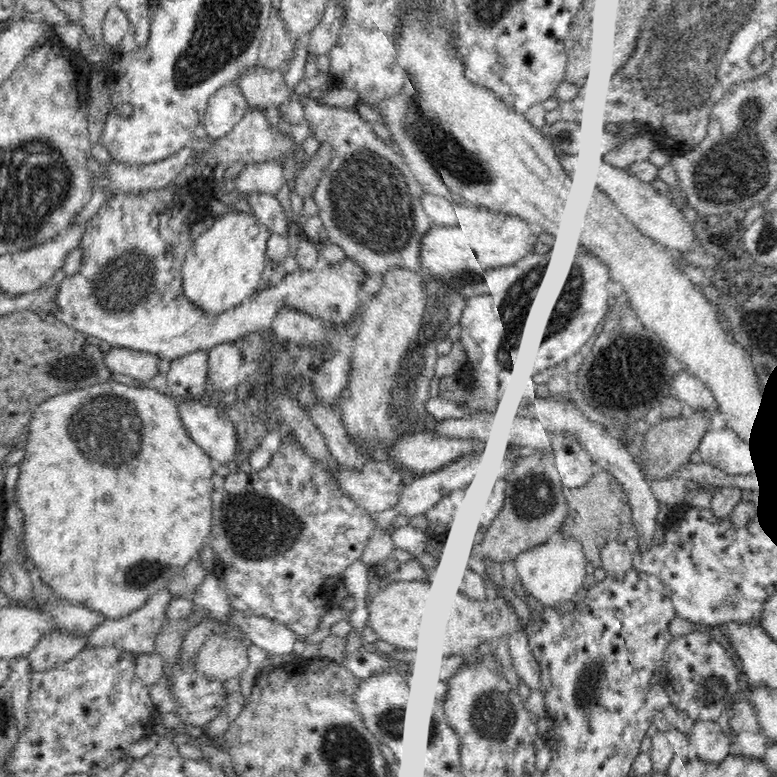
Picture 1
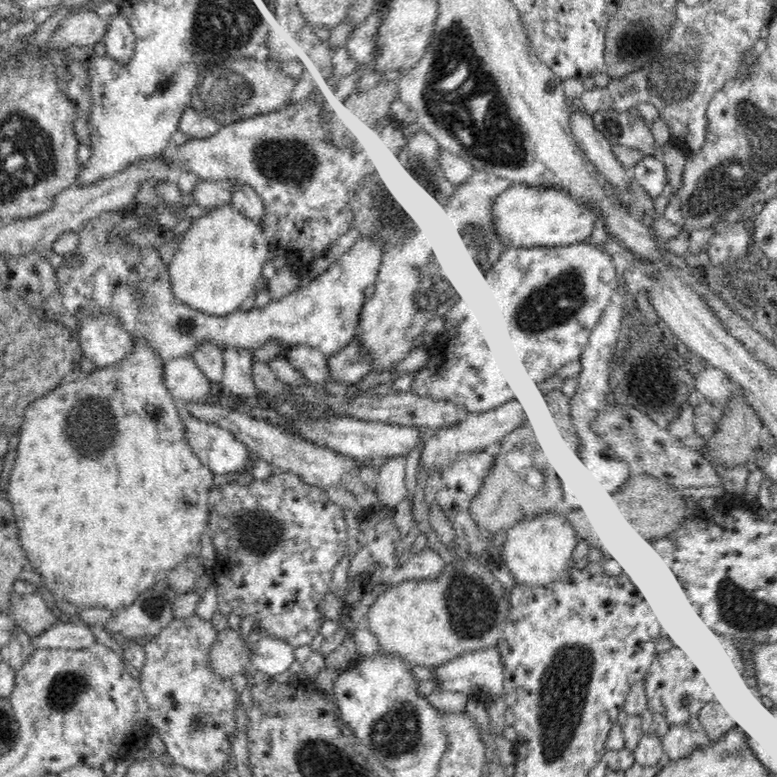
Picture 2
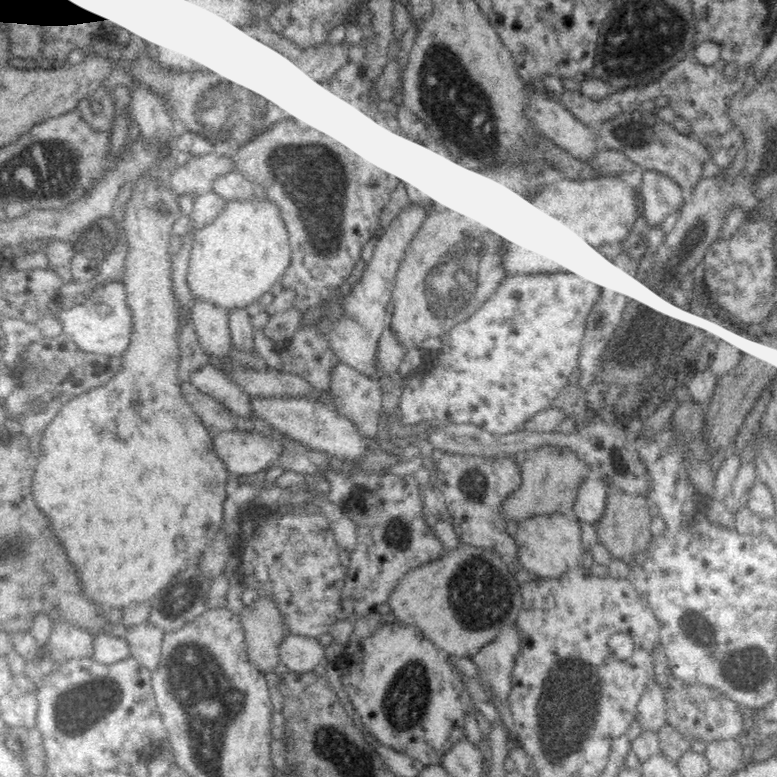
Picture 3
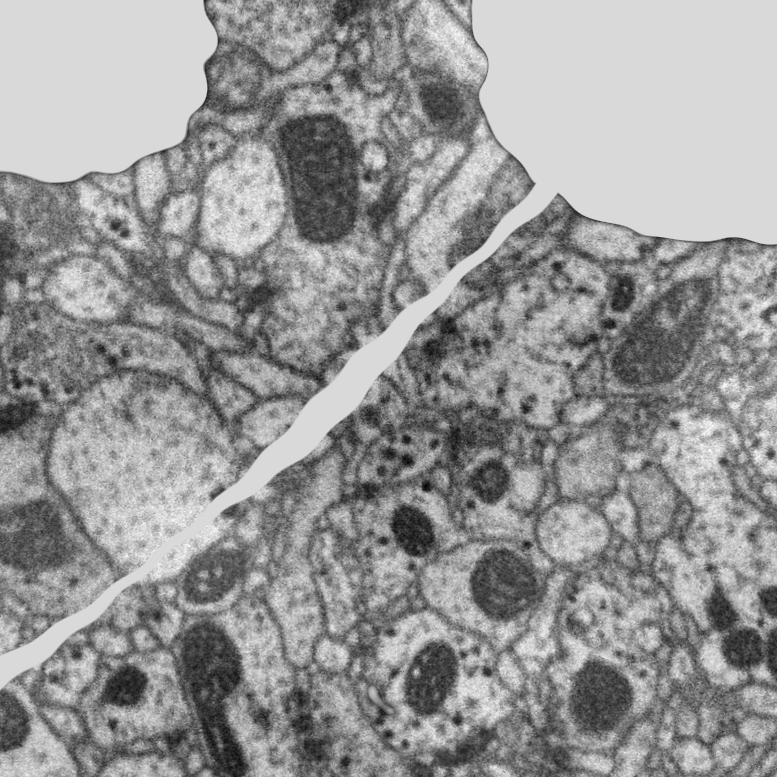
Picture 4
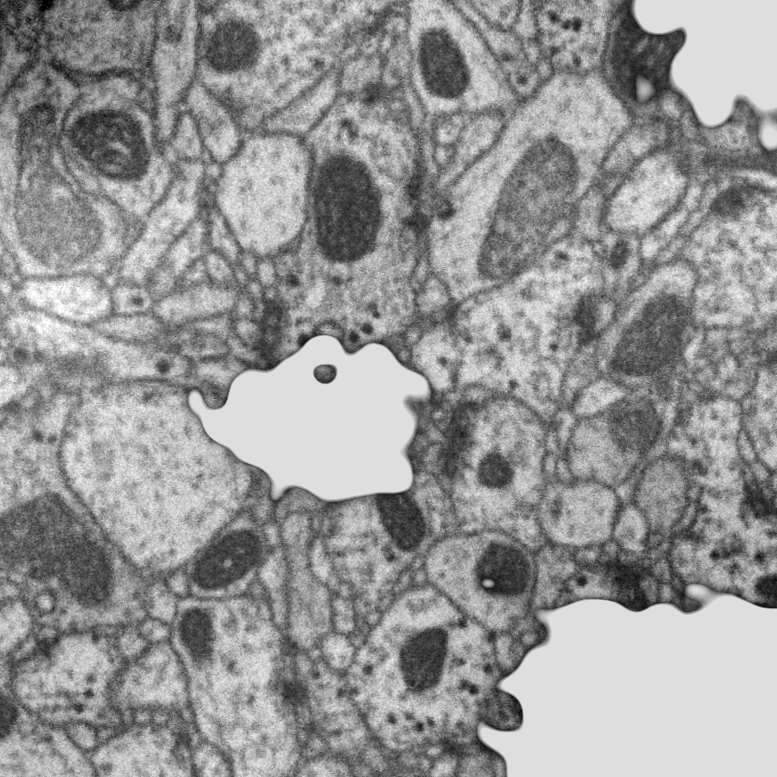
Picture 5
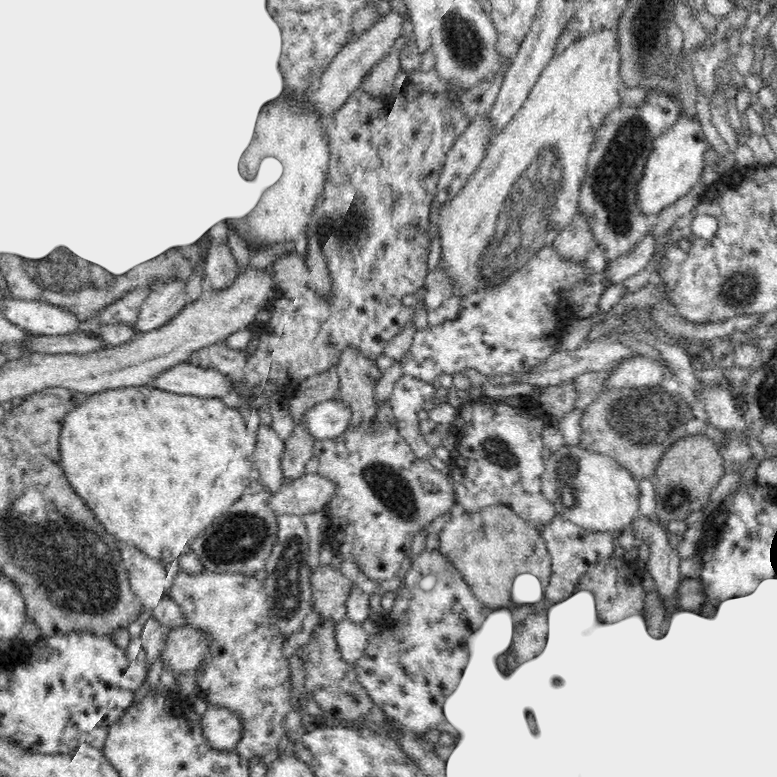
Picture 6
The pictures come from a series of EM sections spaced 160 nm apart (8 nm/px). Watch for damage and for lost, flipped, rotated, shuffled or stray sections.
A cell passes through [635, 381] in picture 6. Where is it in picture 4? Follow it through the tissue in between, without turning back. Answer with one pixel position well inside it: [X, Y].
[581, 411]

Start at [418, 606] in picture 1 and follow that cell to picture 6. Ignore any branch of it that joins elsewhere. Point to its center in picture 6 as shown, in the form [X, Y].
[505, 561]

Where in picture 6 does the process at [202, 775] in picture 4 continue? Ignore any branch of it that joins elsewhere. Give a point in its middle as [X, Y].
[222, 728]

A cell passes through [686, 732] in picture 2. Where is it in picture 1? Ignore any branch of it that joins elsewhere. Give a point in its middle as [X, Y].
[708, 742]

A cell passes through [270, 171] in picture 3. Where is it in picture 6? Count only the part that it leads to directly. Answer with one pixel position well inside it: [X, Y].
[373, 222]

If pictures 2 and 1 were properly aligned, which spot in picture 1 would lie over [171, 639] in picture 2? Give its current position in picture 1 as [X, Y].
[185, 633]

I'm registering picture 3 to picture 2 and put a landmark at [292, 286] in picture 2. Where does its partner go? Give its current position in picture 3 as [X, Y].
[309, 290]

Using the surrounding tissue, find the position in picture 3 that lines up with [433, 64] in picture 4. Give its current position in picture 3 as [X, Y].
[452, 66]

